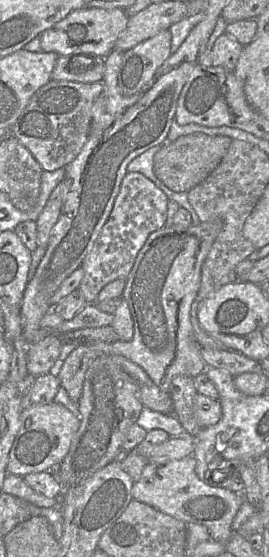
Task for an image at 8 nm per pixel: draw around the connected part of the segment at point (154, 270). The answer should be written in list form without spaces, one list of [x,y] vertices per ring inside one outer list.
[[[215,219],[185,227],[164,226],[152,232],[137,254],[134,266],[126,279],[122,296],[127,301],[133,318],[133,339],[131,341],[117,340],[114,342],[95,341],[84,343],[89,343],[104,355],[116,354],[128,358],[143,368],[152,381],[166,392],[170,392],[171,382],[175,376],[183,375],[194,378],[203,373],[207,367],[201,356],[201,346],[195,338],[190,310],[200,288],[202,265],[222,228],[222,220]]]

